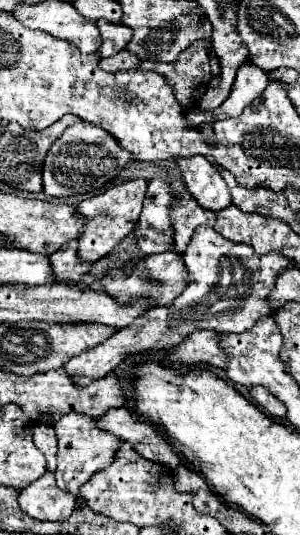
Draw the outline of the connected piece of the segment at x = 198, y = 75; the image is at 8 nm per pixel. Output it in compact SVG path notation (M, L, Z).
M212 38L196 40L188 50L184 50L176 62L160 64L152 60L144 60L140 64L142 70L152 70L162 74L170 86L174 86L176 100L182 104L184 110L196 106L196 94L204 92L202 80L210 78L210 50Z

